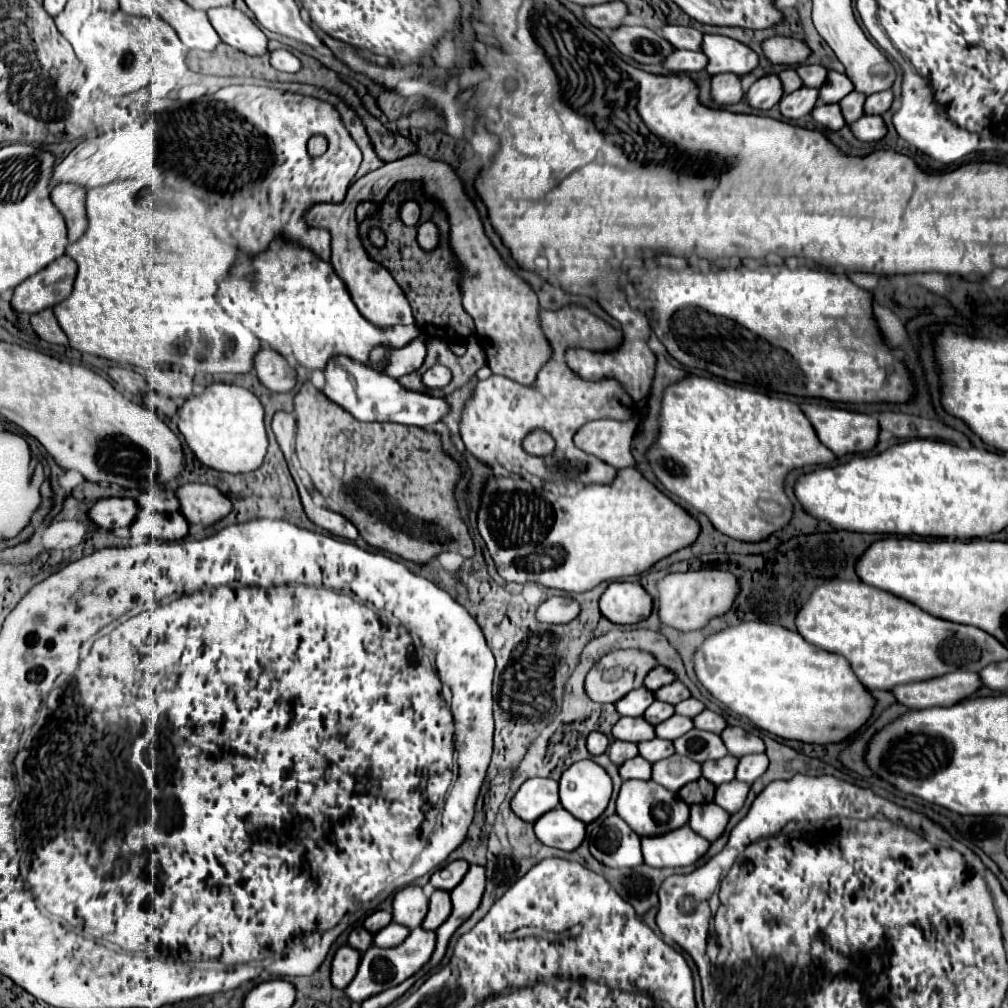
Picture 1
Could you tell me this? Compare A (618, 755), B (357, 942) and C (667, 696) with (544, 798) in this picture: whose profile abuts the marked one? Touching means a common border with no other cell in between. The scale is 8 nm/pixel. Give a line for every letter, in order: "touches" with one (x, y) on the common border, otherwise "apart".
A: apart
B: apart
C: apart

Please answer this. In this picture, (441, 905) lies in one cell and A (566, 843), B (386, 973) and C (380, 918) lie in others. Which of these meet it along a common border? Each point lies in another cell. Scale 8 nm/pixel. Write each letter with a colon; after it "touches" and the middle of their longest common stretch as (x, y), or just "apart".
A: apart
B: touches (426, 929)
C: apart

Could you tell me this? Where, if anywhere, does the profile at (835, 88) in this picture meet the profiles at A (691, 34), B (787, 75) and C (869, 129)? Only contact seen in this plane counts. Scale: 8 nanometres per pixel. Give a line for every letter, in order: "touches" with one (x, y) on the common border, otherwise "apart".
A: apart
B: apart
C: apart

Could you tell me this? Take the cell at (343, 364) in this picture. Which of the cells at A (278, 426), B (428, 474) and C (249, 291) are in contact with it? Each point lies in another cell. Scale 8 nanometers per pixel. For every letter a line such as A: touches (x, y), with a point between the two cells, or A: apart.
A: apart
B: touches (368, 421)
C: touches (354, 361)

